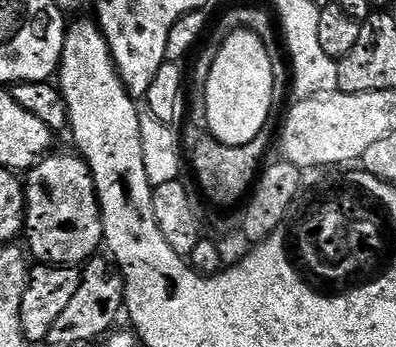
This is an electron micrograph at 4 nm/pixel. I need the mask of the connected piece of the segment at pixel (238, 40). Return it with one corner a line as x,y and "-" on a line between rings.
240,29
228,37
219,47
219,51
215,55
215,63
209,68
209,78
207,79
207,87
205,88
205,118
209,124
209,132
213,134
213,138
224,145
246,145
254,139
262,136
266,132
265,124
269,121
269,112
273,109
273,61
269,58
269,51
265,47
265,41
259,37
258,32
249,29

